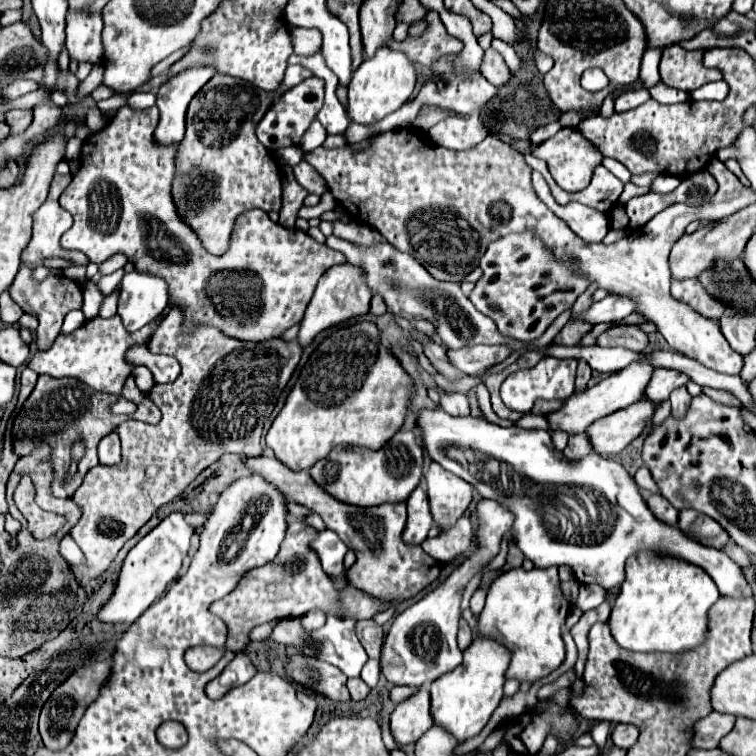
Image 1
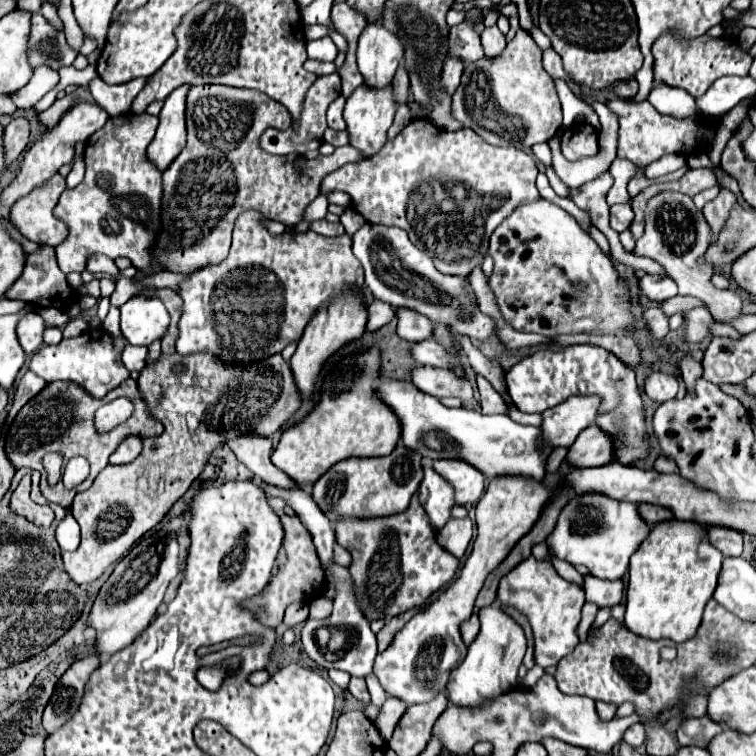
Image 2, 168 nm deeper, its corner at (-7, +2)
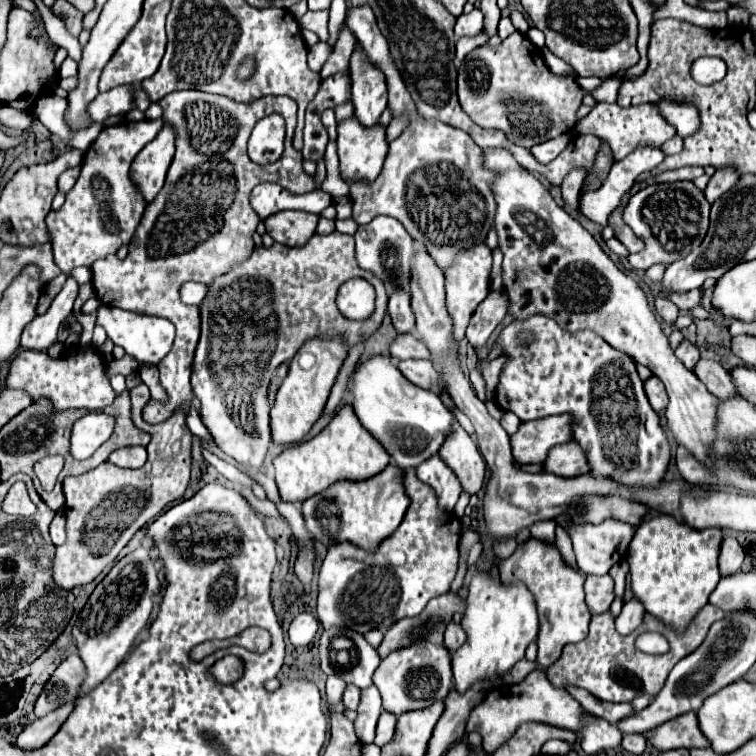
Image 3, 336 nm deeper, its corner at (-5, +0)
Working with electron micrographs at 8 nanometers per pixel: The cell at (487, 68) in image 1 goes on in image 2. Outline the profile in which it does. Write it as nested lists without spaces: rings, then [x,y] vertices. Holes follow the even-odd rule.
[[[486,27],[486,31],[482,33],[482,47],[486,57],[496,59],[506,47],[506,37],[500,33],[498,27]]]

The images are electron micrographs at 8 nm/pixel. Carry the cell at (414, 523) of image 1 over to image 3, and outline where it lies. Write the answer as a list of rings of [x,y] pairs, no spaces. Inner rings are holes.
[[[432,455],[424,463],[420,463],[416,469],[416,475],[420,481],[434,487],[442,509],[446,509],[446,511],[454,509],[454,505],[462,493],[462,485],[458,481],[458,477],[454,475],[454,471],[450,471],[450,467],[442,461],[440,455]]]

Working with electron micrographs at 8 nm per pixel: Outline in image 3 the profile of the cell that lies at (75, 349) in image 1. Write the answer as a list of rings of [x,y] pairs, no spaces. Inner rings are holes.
[[[72,347],[60,359],[50,359],[44,351],[24,351],[20,349],[10,361],[6,375],[8,389],[24,389],[32,401],[50,399],[56,411],[64,409],[88,409],[100,411],[114,401],[114,391],[104,375],[104,361],[94,347]]]

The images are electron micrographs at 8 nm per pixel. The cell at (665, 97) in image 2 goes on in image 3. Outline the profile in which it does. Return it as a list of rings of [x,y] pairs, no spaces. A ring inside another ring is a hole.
[[[664,99],[658,103],[658,107],[662,109],[662,115],[670,119],[670,123],[674,123],[680,137],[686,137],[686,135],[692,135],[692,131],[698,131],[700,127],[698,111],[690,103],[674,103],[670,99]]]

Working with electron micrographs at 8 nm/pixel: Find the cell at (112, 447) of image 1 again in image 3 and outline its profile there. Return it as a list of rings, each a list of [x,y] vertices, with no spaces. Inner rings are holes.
[[[122,447],[122,449],[116,449],[108,457],[108,461],[118,465],[118,467],[136,469],[136,467],[142,467],[146,463],[146,449],[144,447]]]

